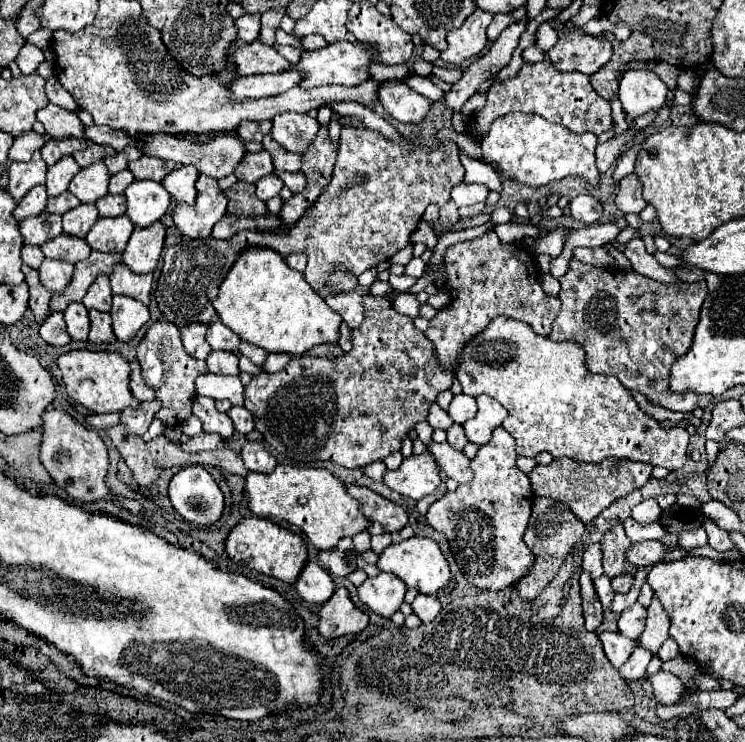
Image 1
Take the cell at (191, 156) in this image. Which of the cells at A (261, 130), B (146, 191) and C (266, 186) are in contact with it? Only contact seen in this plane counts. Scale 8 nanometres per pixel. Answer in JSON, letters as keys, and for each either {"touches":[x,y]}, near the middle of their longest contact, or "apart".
{"A":{"touches":[238,137]},"B":"apart","C":"apart"}

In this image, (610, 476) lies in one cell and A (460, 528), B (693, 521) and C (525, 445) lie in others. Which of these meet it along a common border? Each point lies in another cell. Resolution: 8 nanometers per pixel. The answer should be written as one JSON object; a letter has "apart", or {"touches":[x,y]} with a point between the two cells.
{"A":{"touches":[530,485]},"B":"apart","C":{"touches":[605,459]}}

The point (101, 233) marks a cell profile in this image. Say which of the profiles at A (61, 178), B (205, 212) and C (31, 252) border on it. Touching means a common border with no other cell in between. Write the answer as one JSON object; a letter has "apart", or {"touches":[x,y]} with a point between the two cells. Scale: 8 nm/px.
{"A":"apart","B":"apart","C":"apart"}

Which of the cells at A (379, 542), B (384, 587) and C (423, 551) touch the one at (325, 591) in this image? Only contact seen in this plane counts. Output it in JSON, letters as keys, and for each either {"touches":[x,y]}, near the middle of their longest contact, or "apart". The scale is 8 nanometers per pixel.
{"A":"apart","B":"apart","C":"apart"}

